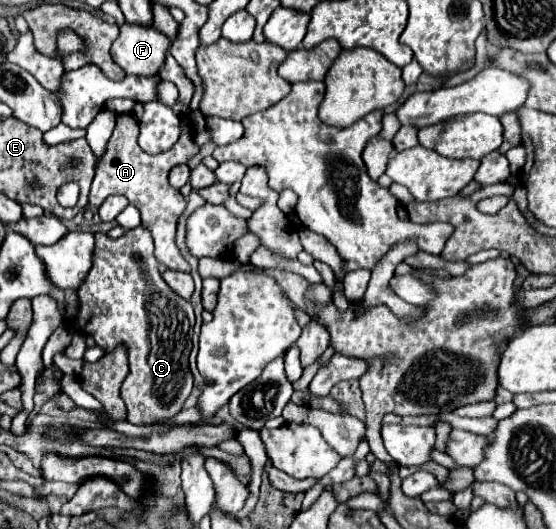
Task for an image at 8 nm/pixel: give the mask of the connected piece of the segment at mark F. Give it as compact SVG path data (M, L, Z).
M125 23L111 45L111 57L125 75L153 77L163 67L167 47L167 37L163 37L155 27Z

